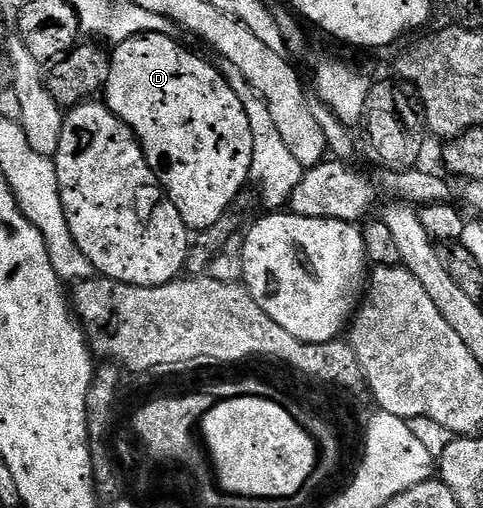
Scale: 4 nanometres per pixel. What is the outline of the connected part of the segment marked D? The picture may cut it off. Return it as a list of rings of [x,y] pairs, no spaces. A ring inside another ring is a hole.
[[[162,31],[141,33],[113,46],[104,104],[134,132],[148,167],[158,176],[158,184],[165,189],[176,211],[180,211],[186,228],[201,231],[218,222],[220,215],[247,188],[252,167],[252,127],[248,127],[244,103],[236,99],[236,91],[228,87],[221,72],[164,34]]]

